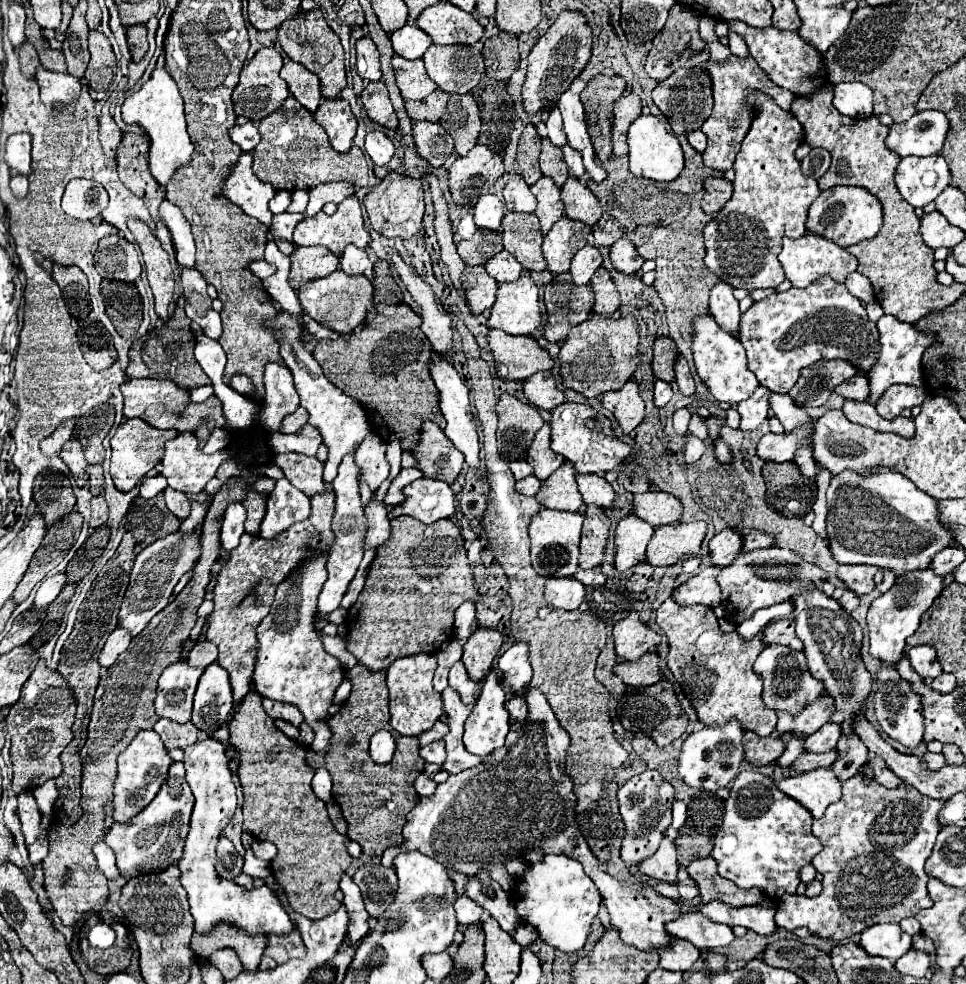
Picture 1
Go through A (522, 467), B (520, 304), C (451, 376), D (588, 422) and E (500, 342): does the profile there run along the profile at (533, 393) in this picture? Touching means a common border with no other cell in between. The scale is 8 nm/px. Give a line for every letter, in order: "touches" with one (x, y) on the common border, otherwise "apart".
A: apart
B: apart
C: apart
D: touches (558, 405)
E: touches (535, 373)

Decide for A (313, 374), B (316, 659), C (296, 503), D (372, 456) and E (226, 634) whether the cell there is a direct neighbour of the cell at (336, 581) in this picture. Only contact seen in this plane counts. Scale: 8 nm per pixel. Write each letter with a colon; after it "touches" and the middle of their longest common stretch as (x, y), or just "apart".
A: touches (339, 464)
B: touches (322, 587)
C: apart
D: touches (356, 468)
E: touches (332, 517)

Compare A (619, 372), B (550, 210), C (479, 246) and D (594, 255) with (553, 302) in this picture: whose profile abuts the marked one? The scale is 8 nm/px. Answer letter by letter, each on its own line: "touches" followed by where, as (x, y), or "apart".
A: touches (576, 325)
B: apart
C: apart
D: touches (574, 281)

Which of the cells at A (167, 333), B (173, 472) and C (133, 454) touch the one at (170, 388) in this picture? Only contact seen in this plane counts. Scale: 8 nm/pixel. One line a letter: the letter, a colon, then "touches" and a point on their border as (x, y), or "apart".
A: touches (167, 379)
B: touches (186, 431)
C: touches (151, 424)

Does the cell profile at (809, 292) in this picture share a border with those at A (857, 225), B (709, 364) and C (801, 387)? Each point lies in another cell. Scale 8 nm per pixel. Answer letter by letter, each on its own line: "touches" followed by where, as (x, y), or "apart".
A: apart
B: touches (746, 362)
C: touches (818, 361)

